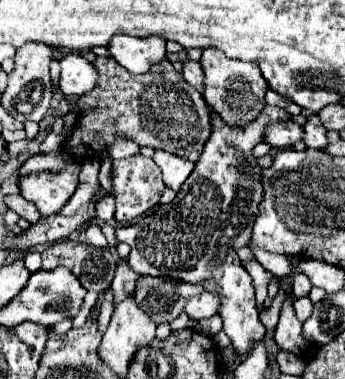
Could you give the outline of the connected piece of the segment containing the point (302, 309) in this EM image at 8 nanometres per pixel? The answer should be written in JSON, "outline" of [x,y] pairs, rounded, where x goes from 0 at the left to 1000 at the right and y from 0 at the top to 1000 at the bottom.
{"outline":[[[893,781],[858,786],[852,792],[852,818],[864,828],[864,844],[887,850],[887,839],[899,839],[899,828],[904,828],[904,797],[899,797],[899,786]]]}

